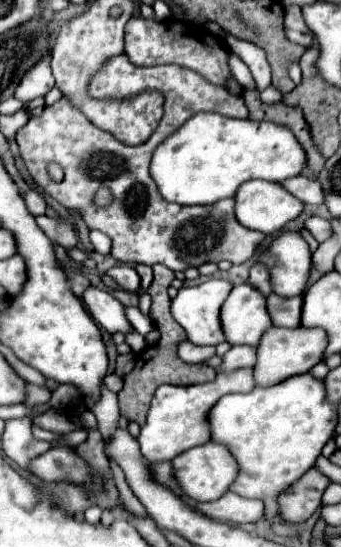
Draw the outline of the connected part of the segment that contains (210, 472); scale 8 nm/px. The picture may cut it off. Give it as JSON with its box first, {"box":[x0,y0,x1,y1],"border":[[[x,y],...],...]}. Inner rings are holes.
{"box":[172,441,238,503],"border":[[[212,441],[192,447],[192,449],[184,451],[182,455],[178,455],[172,461],[172,469],[174,469],[176,487],[182,491],[182,495],[186,495],[188,499],[192,499],[196,503],[208,503],[208,501],[220,499],[238,475],[238,465],[234,463],[234,457],[226,451],[226,447],[212,443]]]}

